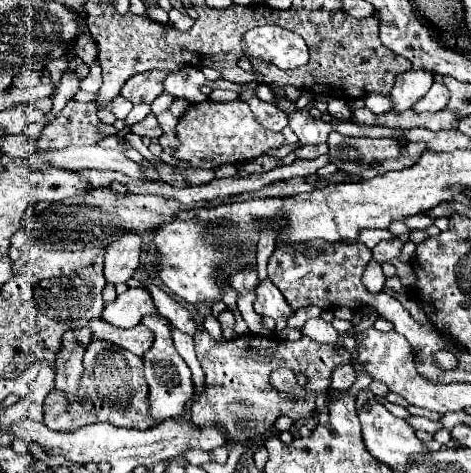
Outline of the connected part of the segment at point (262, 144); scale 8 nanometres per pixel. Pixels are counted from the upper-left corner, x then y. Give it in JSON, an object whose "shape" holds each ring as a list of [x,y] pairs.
{"shape":[[[245,101],[235,103],[191,103],[177,123],[177,139],[179,147],[175,149],[175,157],[187,161],[191,167],[215,169],[221,165],[235,165],[255,157],[261,157],[263,151],[271,147],[281,147],[283,135],[267,131],[251,113]]]}

